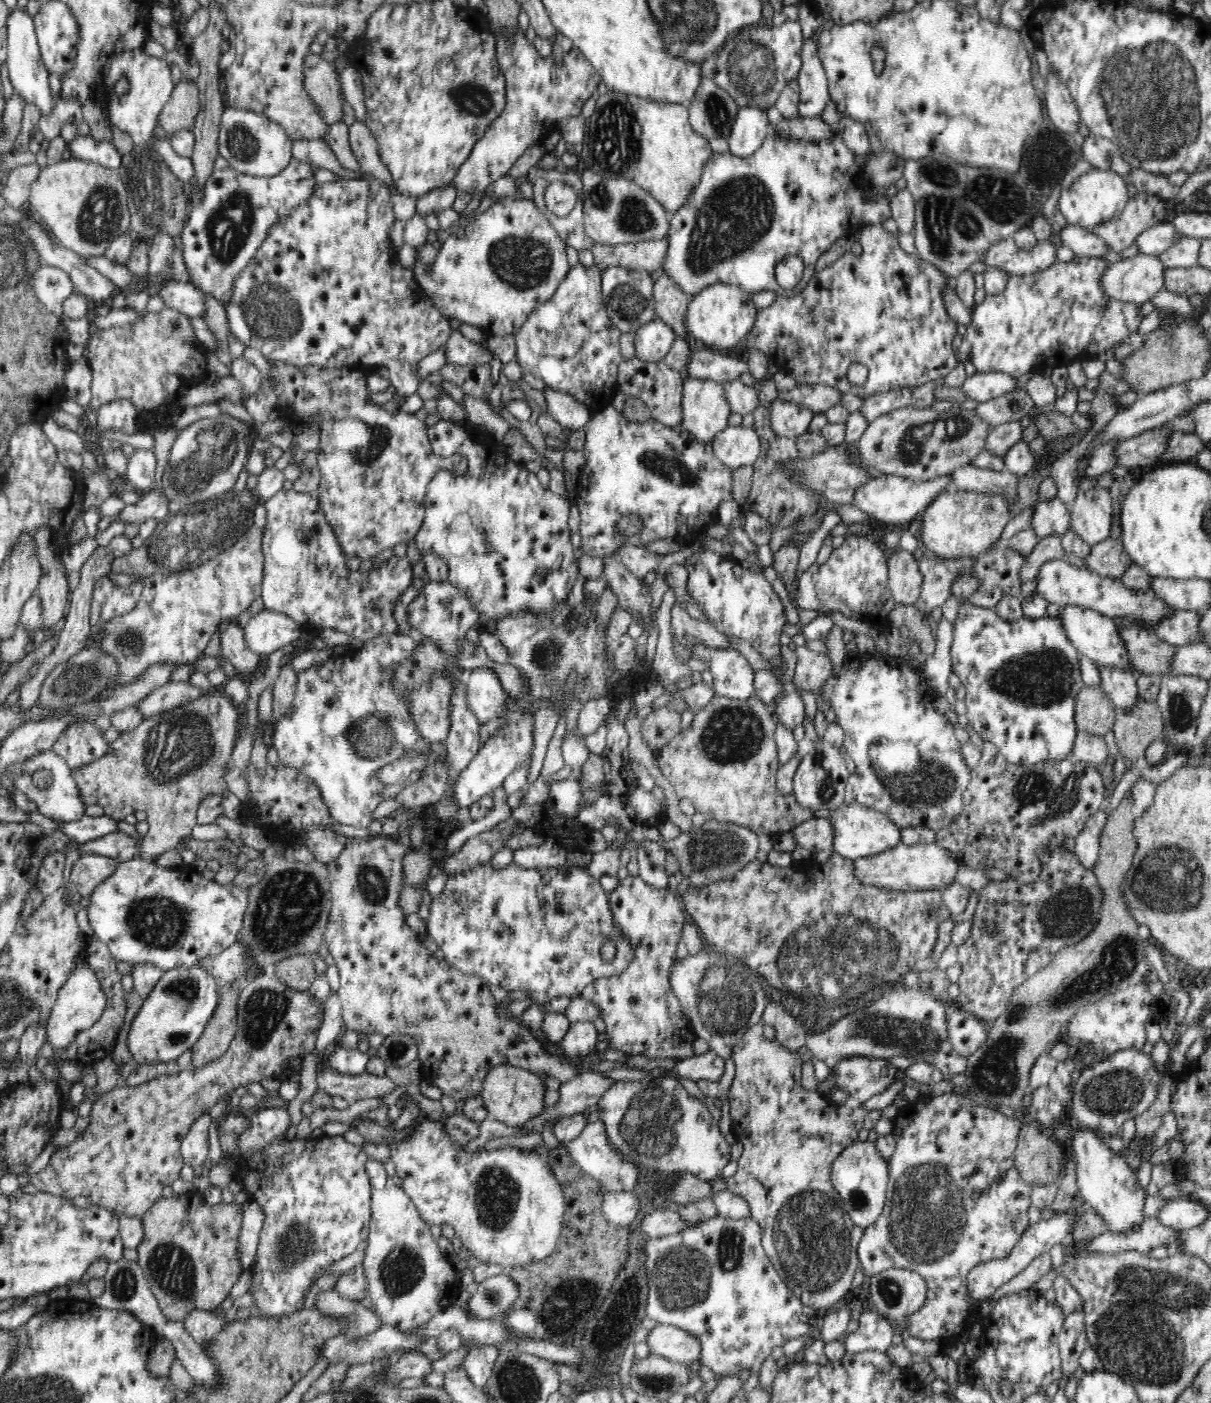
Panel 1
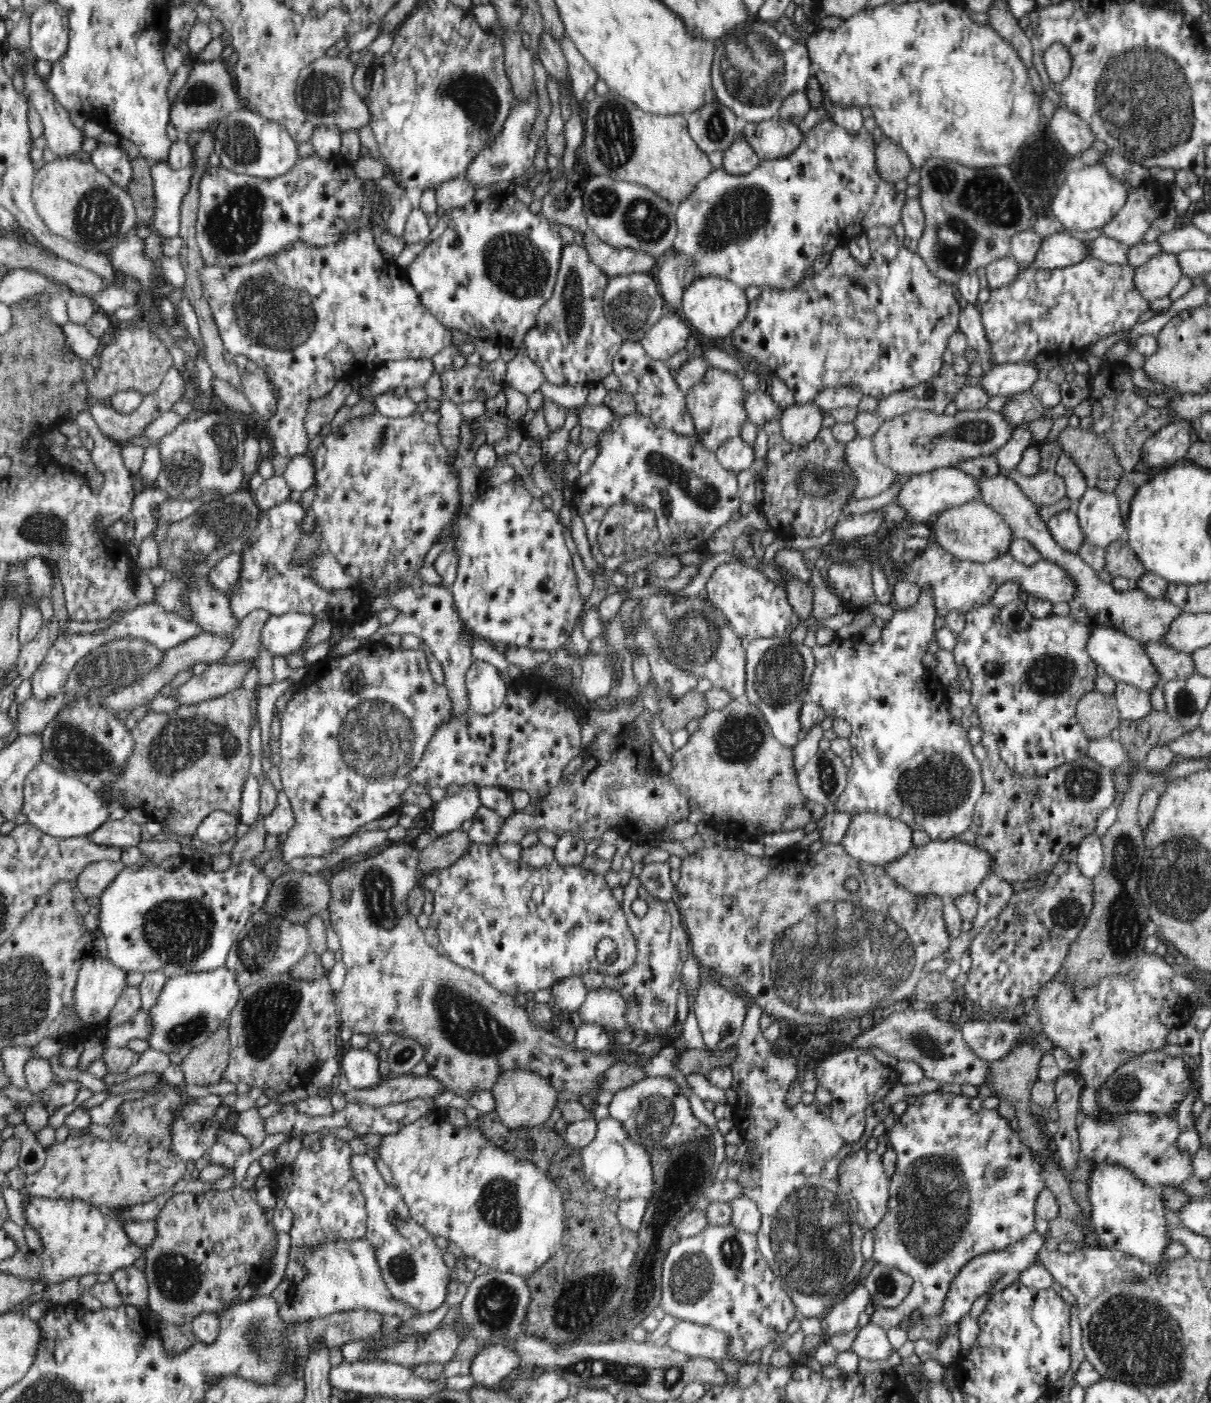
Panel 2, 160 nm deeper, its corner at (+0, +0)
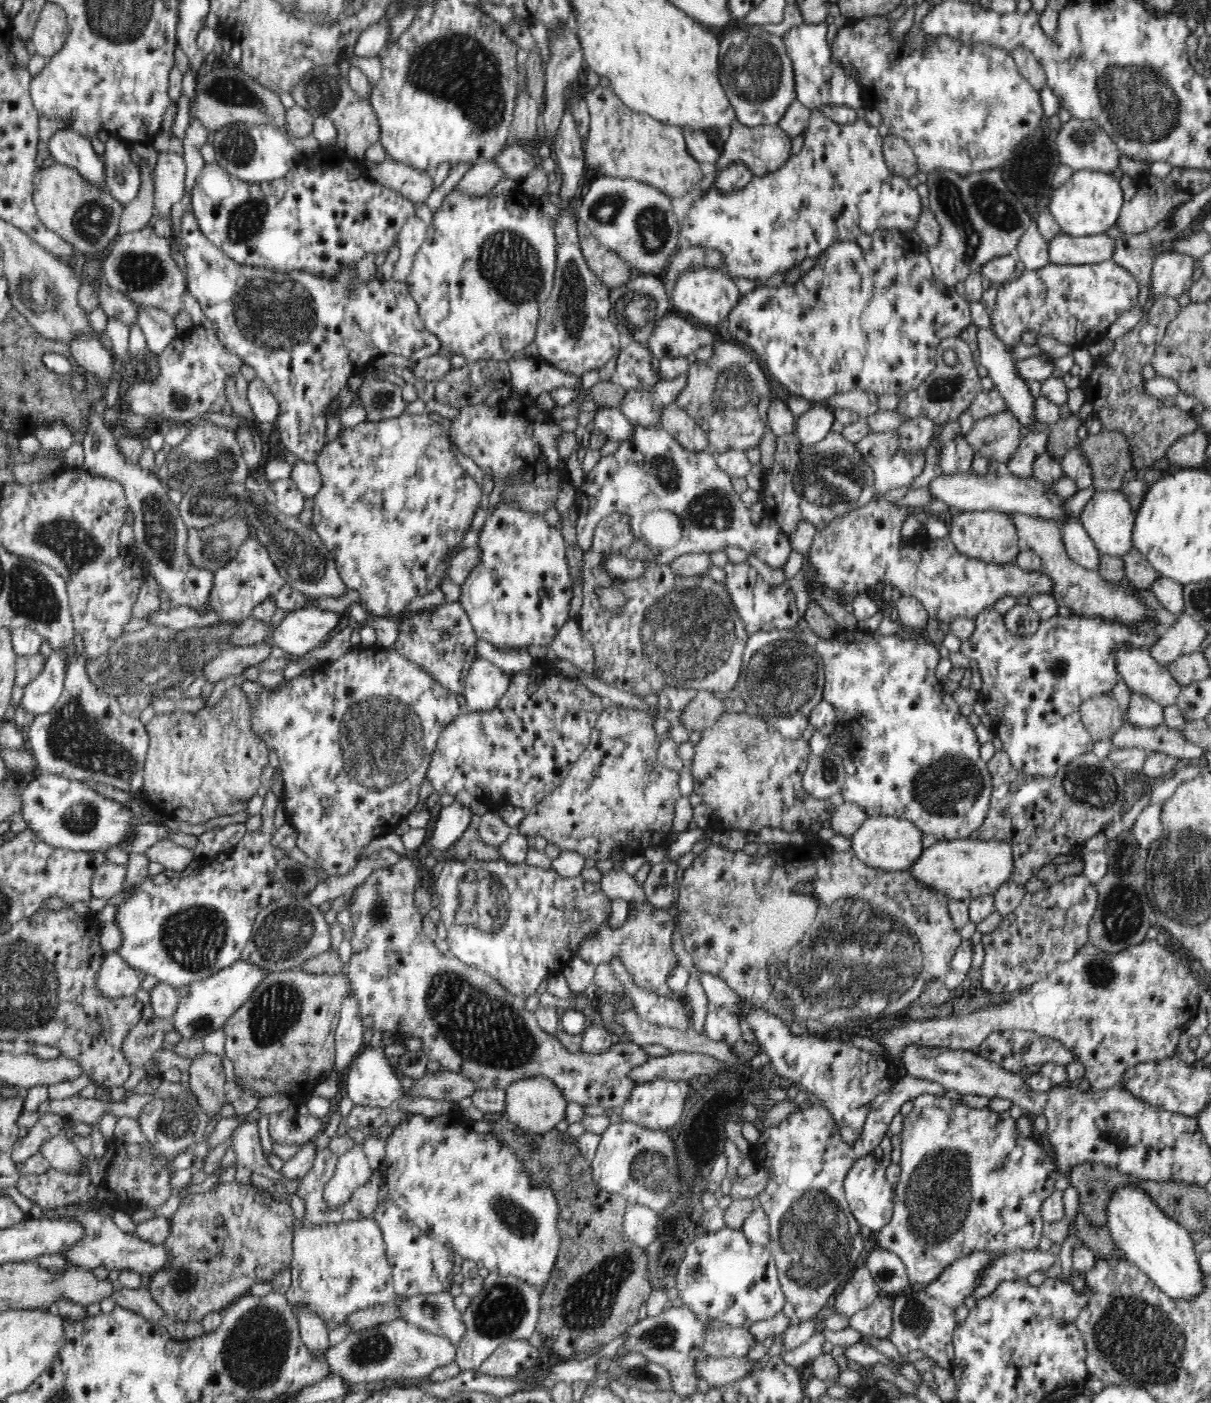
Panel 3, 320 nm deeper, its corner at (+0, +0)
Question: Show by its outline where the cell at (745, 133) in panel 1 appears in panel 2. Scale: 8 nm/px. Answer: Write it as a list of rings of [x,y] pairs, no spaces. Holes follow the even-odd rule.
[[[741,131],[736,134],[730,148],[723,150],[723,153],[723,169],[732,176],[752,172],[760,164],[755,150],[745,141]]]

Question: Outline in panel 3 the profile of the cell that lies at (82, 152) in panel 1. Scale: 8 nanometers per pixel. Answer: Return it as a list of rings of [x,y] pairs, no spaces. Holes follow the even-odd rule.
[[[109,137],[103,153],[106,165],[104,186],[122,205],[132,202],[141,186],[141,174],[128,153],[127,142],[118,137]]]

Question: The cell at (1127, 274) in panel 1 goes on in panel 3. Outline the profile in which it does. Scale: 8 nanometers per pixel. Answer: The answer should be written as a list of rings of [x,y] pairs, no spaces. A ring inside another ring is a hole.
[[[1178,252],[1160,253],[1152,270],[1153,296],[1178,299],[1190,292],[1194,283],[1195,259]]]

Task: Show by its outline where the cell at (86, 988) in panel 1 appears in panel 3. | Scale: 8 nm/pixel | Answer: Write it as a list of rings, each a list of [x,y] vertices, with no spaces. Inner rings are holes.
[[[106,953],[94,978],[95,990],[111,1000],[128,998],[140,989],[145,974],[130,967],[120,955]]]

